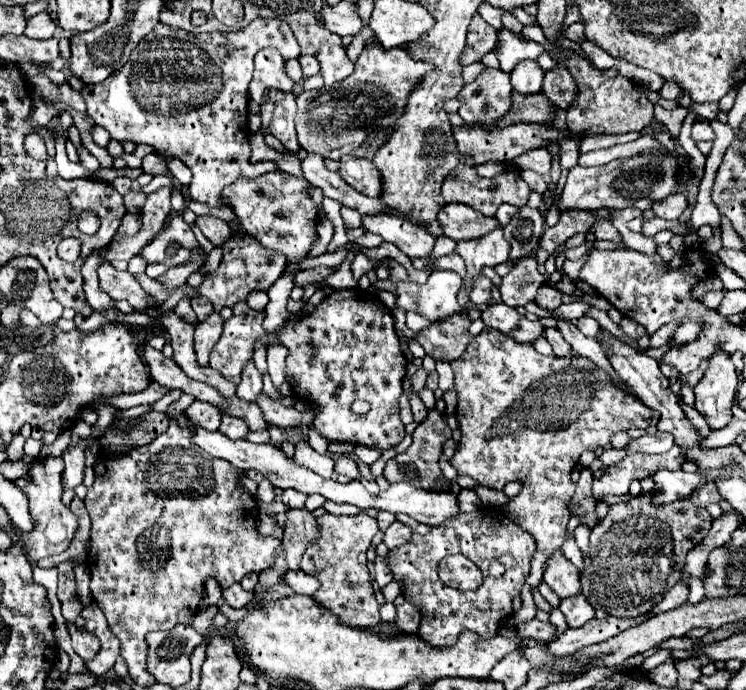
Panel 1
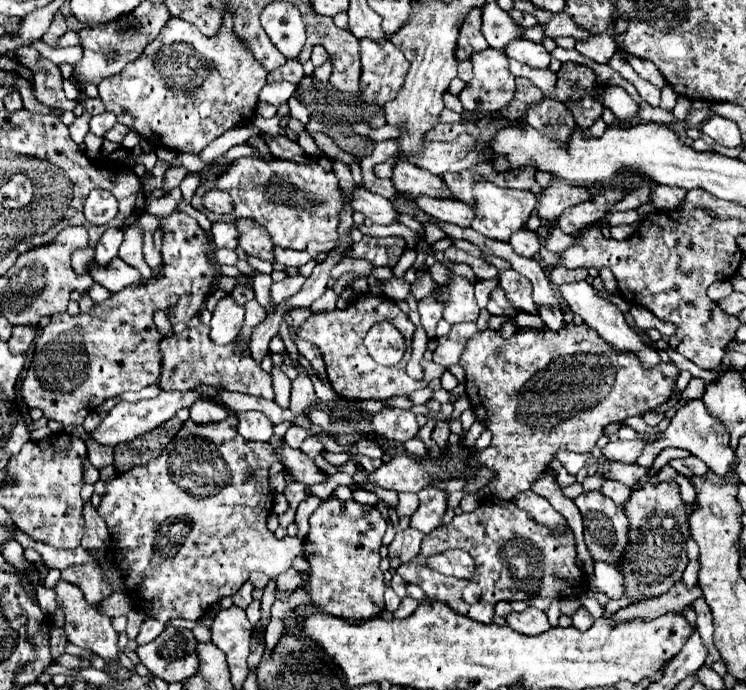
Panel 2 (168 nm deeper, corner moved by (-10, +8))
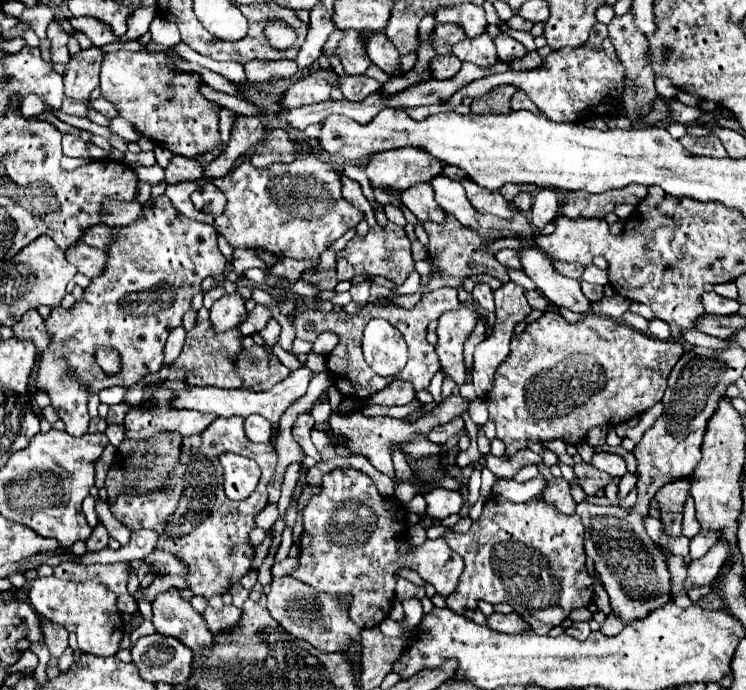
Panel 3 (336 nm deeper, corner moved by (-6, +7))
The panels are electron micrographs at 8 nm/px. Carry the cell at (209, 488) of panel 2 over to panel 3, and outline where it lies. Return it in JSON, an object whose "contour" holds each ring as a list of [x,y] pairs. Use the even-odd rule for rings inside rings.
{"contour":[[[218,417],[212,425],[208,425],[208,429],[204,429],[204,433],[184,437],[182,439],[182,449],[180,449],[180,461],[170,471],[170,475],[164,479],[164,481],[168,481],[168,485],[164,485],[164,489],[152,489],[148,493],[136,493],[136,489],[130,489],[130,491],[124,491],[120,497],[116,497],[110,503],[112,515],[124,527],[128,527],[130,531],[150,529],[150,531],[160,533],[158,541],[156,541],[156,549],[162,549],[162,551],[168,551],[168,553],[176,555],[188,567],[188,573],[184,575],[184,579],[188,583],[188,589],[194,595],[200,595],[204,599],[210,599],[214,595],[226,595],[230,591],[230,587],[234,583],[238,583],[252,569],[256,549],[254,549],[254,545],[250,545],[248,535],[256,527],[256,521],[254,521],[256,515],[268,505],[266,485],[268,485],[268,481],[270,481],[270,477],[276,469],[276,449],[272,445],[256,445],[256,443],[248,441],[248,437],[244,435],[242,423],[244,423],[242,417],[230,417],[230,419]],[[224,451],[250,457],[262,469],[260,483],[246,501],[224,499],[222,465],[220,465],[220,455]]]}

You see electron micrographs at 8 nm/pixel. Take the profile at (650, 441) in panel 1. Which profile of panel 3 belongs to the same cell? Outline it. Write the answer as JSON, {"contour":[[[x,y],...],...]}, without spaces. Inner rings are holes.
{"contour":[[[598,451],[598,453],[594,453],[594,457],[592,457],[592,465],[598,467],[600,471],[606,471],[606,473],[612,475],[612,477],[622,477],[622,475],[626,475],[626,471],[628,471],[624,457],[618,455],[618,453]]]}

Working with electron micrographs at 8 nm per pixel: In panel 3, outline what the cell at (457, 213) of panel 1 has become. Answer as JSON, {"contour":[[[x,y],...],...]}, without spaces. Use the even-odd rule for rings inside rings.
{"contour":[[[426,183],[408,187],[408,189],[400,195],[400,199],[402,199],[404,207],[408,207],[420,221],[440,223],[440,221],[444,221],[444,217],[446,217],[446,213],[440,209],[440,205],[436,205],[434,193],[432,193],[430,185],[426,185]]]}

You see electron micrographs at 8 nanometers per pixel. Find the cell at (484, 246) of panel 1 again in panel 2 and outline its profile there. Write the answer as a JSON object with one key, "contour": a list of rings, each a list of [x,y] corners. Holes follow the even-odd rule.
{"contour":[[[478,182],[474,186],[474,200],[476,200],[476,204],[474,204],[472,228],[486,238],[494,238],[494,240],[502,240],[502,242],[508,242],[512,232],[524,228],[532,210],[536,208],[536,196],[532,192],[498,188],[492,182]]]}

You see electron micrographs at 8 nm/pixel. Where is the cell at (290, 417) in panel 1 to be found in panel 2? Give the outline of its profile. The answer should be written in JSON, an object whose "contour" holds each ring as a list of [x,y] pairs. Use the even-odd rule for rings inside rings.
{"contour":[[[206,324],[174,334],[172,338],[164,338],[160,342],[160,350],[162,350],[160,386],[164,390],[192,390],[204,384],[204,386],[214,386],[214,388],[222,386],[230,392],[242,392],[242,394],[274,400],[272,378],[268,372],[264,372],[258,366],[258,362],[252,360],[248,344],[218,346],[210,340],[210,326]]]}

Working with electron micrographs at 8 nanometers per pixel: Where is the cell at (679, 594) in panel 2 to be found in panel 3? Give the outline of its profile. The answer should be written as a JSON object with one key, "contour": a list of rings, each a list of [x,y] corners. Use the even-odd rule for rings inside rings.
{"contour":[[[718,541],[702,559],[692,561],[688,565],[688,577],[684,579],[684,591],[692,589],[692,587],[710,585],[716,579],[720,567],[728,555],[730,555],[730,547],[724,541]]]}

